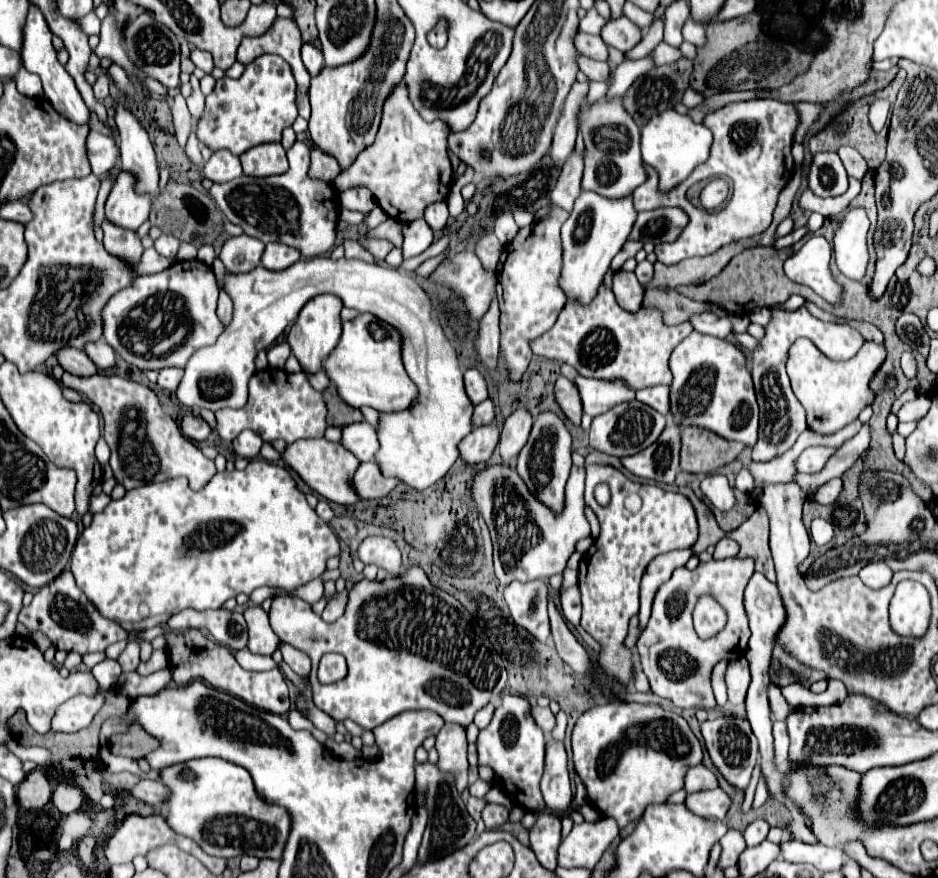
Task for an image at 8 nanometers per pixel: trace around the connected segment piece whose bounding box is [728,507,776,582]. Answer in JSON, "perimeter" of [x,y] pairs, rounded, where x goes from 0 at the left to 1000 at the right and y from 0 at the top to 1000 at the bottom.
{"perimeter":[[[808,577],[800,591],[795,591],[785,605],[776,607],[789,621],[787,634],[804,634],[806,650],[814,653],[819,661],[827,663],[827,651],[820,623],[819,587],[812,577]]]}

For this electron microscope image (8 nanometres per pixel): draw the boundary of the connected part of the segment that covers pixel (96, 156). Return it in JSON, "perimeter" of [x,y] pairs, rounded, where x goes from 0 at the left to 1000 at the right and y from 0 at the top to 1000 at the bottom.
{"perimeter":[[[98,149],[92,165],[94,165],[94,181],[96,181],[100,199],[109,202],[126,188],[126,158],[124,156],[115,156],[115,154],[107,154]]]}

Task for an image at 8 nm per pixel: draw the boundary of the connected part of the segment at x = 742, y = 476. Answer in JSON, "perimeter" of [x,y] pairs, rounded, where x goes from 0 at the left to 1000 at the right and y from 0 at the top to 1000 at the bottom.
{"perimeter":[[[791,534],[791,536],[785,541],[785,557],[793,559],[793,562],[802,562],[802,557],[804,557],[804,546],[802,546],[802,541],[797,539],[797,534]]]}

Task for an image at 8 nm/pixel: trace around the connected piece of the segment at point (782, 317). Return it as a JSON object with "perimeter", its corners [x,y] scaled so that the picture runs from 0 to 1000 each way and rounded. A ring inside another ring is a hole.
{"perimeter":[[[853,350],[851,354],[821,354],[821,368],[814,372],[817,379],[812,386],[808,386],[806,397],[802,400],[802,434],[806,443],[806,454],[810,464],[810,491],[808,491],[808,505],[802,511],[804,525],[821,525],[829,518],[834,518],[838,511],[846,507],[851,495],[861,486],[859,484],[859,470],[851,454],[846,452],[842,443],[842,432],[838,429],[838,404],[840,395],[851,386],[859,384],[885,409],[900,411],[915,402],[921,386],[913,375],[906,375],[902,370],[891,368],[876,368],[874,363],[866,361],[859,350]]]}

